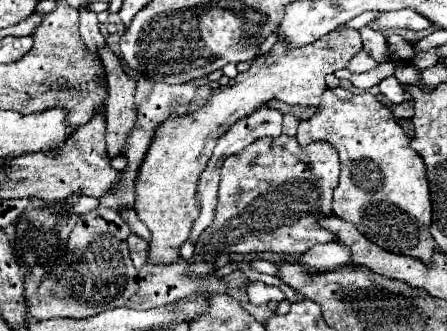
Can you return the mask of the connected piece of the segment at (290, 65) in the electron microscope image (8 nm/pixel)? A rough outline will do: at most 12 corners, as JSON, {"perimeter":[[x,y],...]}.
{"perimeter":[[336,27],[280,41],[194,113],[158,127],[136,181],[148,263],[172,263],[200,213],[218,137],[260,103],[320,105],[362,49]]}

